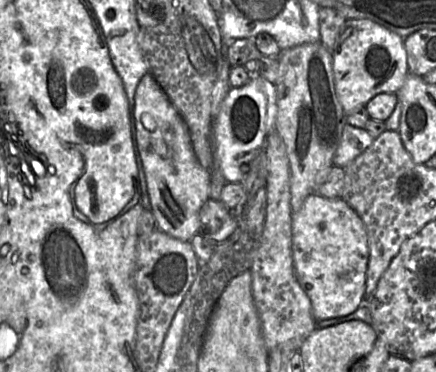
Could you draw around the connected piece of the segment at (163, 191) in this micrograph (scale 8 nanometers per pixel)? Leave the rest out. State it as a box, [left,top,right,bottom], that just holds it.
[134,72,210,241]

